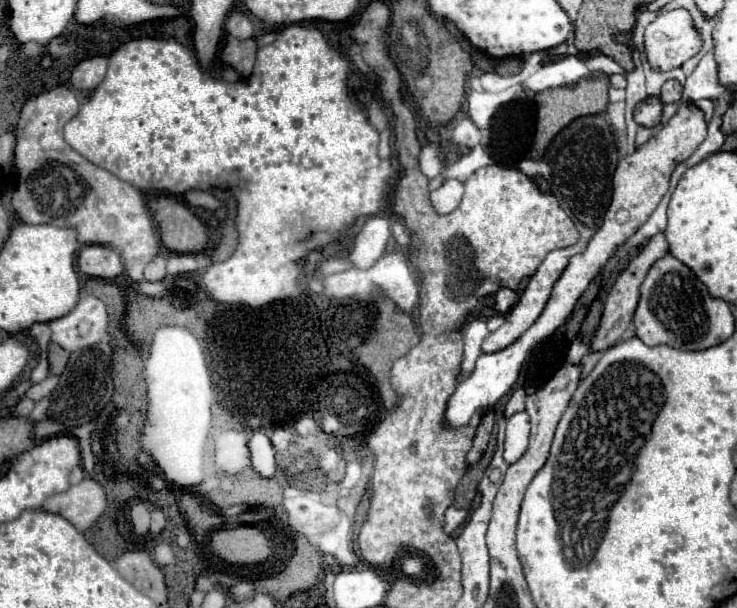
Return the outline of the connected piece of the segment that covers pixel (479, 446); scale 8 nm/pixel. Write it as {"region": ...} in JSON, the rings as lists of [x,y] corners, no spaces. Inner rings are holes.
{"region":[[[487,410],[479,428],[477,428],[477,434],[475,434],[475,440],[473,440],[473,448],[467,456],[467,464],[475,464],[481,454],[485,452],[487,448],[487,442],[489,442],[489,436],[491,436],[491,430],[493,430],[493,410]]]}

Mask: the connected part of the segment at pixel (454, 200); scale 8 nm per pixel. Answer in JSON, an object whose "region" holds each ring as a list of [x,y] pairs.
{"region":[[[455,179],[446,180],[437,191],[432,191],[430,200],[433,208],[439,214],[446,214],[454,211],[463,196],[464,185],[459,184]]]}

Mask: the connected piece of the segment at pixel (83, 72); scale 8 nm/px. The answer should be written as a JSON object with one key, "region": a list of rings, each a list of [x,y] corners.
{"region":[[[93,56],[83,62],[79,62],[71,74],[73,88],[85,88],[93,90],[101,84],[101,80],[107,74],[107,58],[105,56]]]}

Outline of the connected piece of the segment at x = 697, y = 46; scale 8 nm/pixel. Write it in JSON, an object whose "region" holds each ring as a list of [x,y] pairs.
{"region":[[[675,8],[675,10],[663,10],[657,14],[657,18],[647,26],[645,30],[645,54],[655,70],[673,70],[683,66],[685,60],[695,56],[703,46],[701,32],[695,28],[695,22],[691,14],[685,8]]]}

